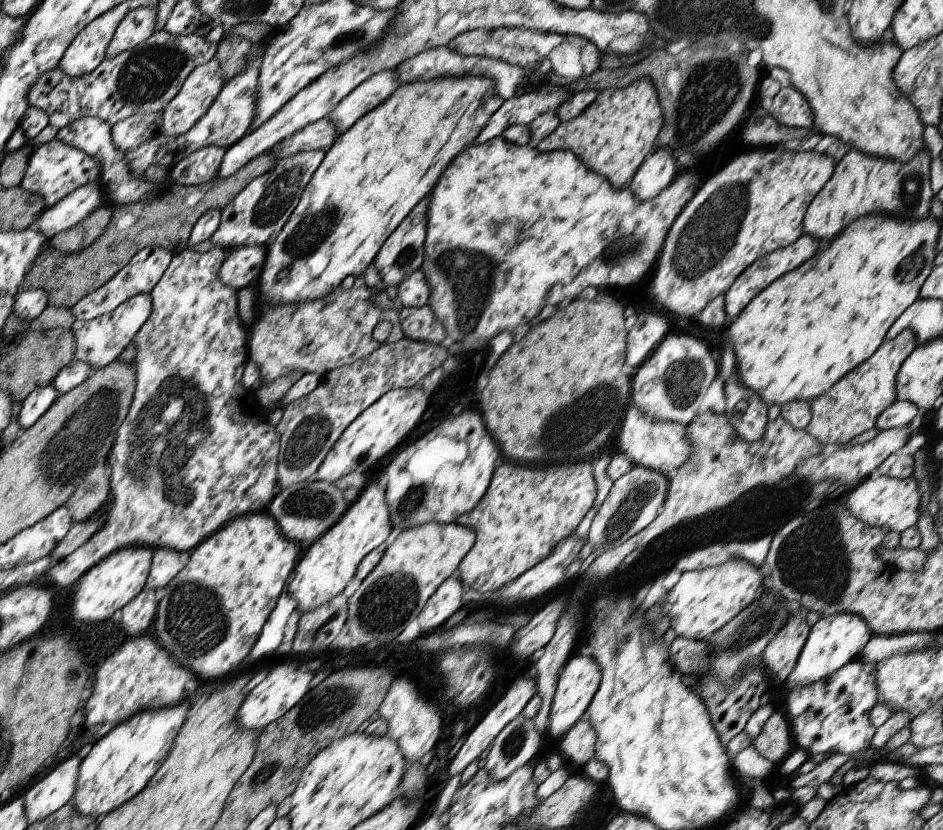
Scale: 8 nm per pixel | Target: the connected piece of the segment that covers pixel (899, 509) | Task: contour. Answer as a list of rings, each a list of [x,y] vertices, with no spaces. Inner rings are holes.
[[[881,475],[872,480],[866,477],[848,491],[847,505],[850,512],[868,526],[888,526],[901,533],[918,522],[920,494],[914,477],[889,477]]]

